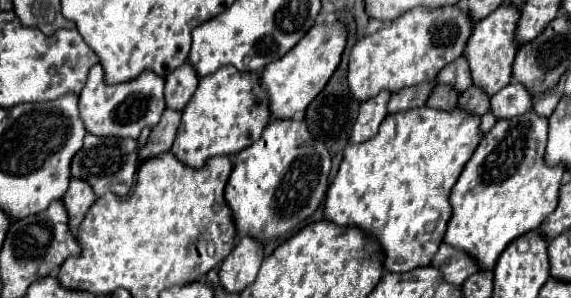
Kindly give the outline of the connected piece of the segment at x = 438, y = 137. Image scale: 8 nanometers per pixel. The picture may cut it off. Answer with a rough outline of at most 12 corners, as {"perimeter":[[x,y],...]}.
{"perimeter":[[421,106],[345,148],[325,218],[431,264],[481,116]]}

